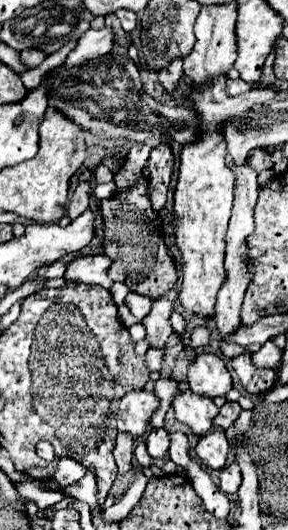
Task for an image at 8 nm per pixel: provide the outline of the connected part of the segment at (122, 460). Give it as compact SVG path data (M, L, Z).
M119 433L117 435L117 443L115 443L115 463L117 463L117 469L119 473L127 473L133 465L133 447L135 447L135 441L131 439L131 435L123 435Z

